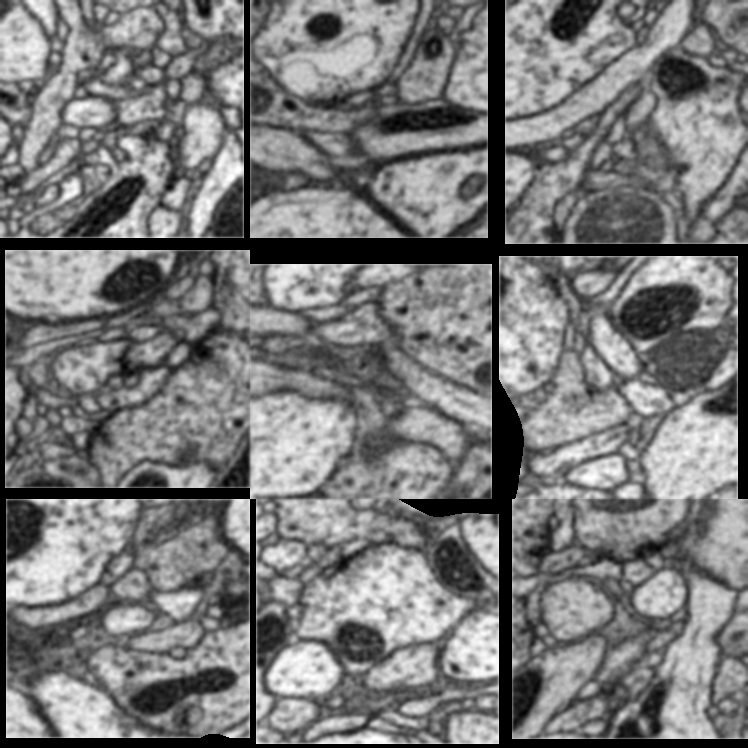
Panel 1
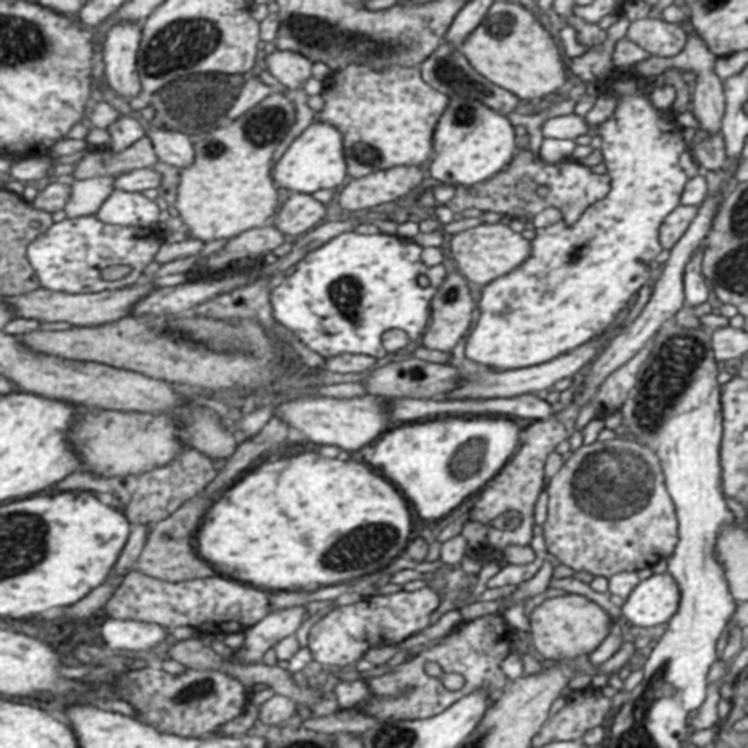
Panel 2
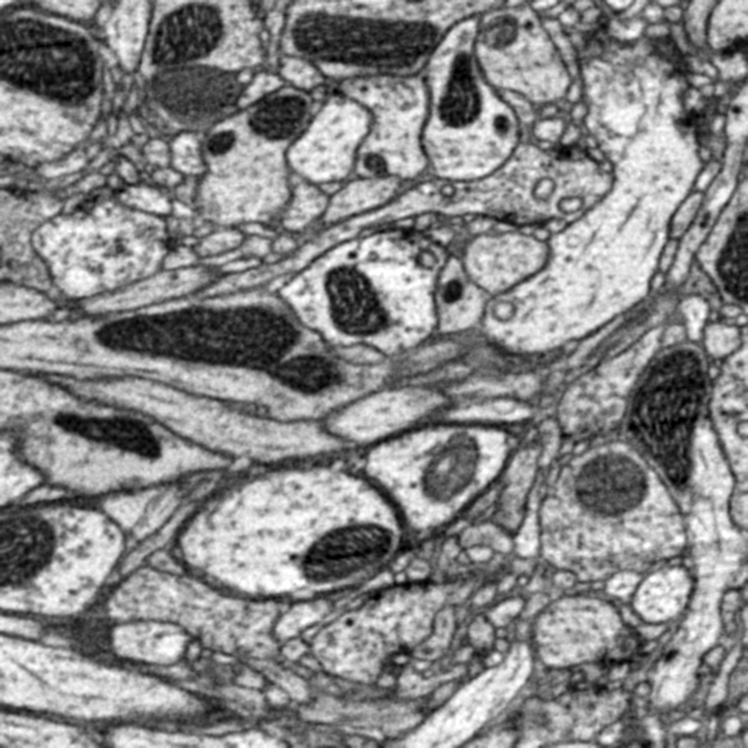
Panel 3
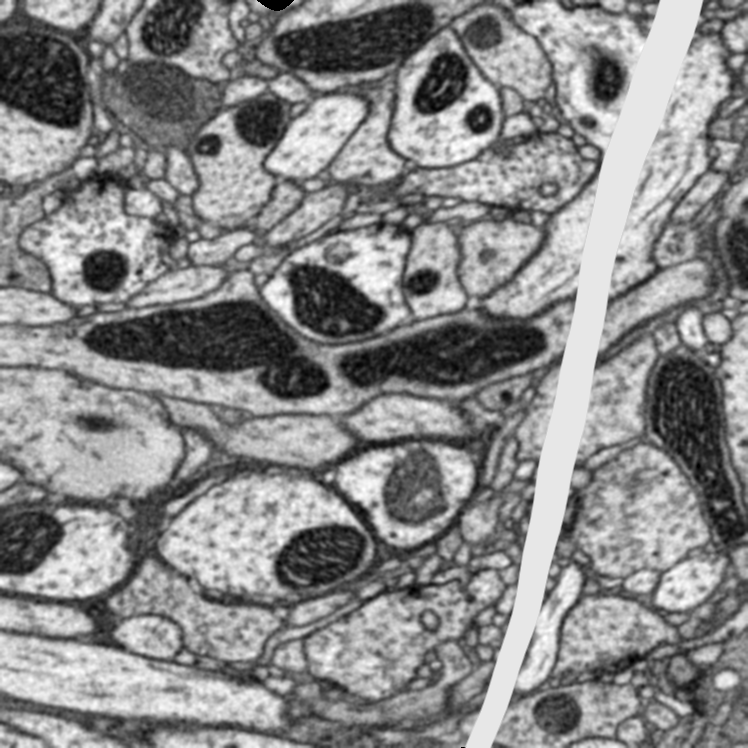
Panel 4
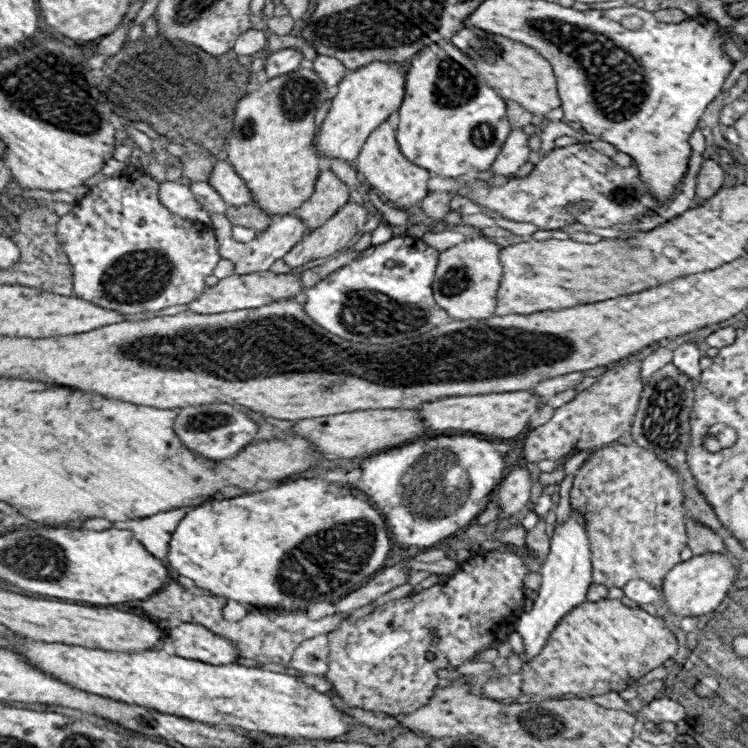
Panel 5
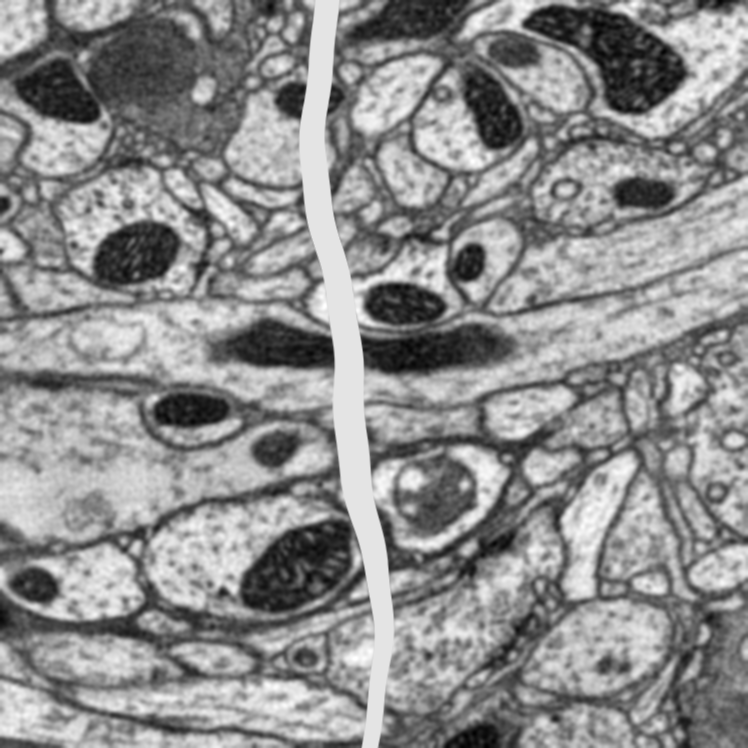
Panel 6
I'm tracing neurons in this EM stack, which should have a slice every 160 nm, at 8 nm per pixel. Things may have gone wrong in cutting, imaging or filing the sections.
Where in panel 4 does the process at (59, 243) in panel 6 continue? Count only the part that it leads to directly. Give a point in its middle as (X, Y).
(0, 261)

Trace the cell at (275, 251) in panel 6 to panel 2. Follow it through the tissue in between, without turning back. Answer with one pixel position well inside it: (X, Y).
(395, 183)

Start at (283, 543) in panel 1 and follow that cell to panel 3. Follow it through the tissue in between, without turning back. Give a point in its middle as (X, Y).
(300, 74)

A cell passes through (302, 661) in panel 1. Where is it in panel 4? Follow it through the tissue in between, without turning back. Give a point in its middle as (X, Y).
(311, 141)

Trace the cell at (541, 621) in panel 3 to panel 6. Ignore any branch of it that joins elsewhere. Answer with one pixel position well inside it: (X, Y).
(596, 650)

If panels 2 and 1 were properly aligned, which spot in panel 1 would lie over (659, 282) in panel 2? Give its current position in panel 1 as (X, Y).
(664, 27)

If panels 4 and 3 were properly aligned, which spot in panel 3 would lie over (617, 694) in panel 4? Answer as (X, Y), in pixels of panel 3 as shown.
(611, 699)

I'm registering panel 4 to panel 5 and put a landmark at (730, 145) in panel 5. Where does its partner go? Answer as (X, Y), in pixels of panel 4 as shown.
(741, 141)

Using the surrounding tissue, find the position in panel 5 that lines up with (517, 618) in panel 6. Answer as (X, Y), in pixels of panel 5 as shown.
(512, 620)

